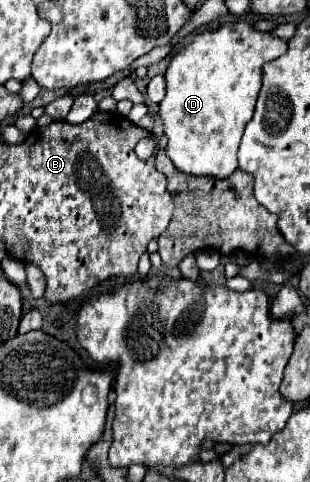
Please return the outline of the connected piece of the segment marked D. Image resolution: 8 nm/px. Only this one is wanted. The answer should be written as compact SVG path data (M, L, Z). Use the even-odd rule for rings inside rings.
M247 20L225 22L215 30L197 34L185 48L173 54L167 72L167 94L159 104L159 118L167 136L167 156L177 170L193 176L227 178L237 170L237 148L243 136L245 124L251 120L255 102L261 90L261 68L265 62L279 58L287 50L287 40L277 38L269 32L257 32Z

